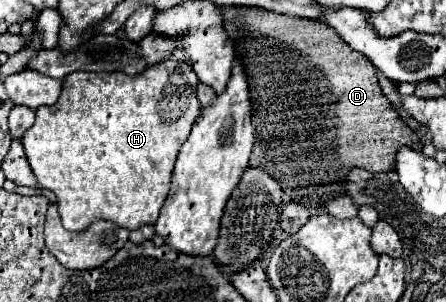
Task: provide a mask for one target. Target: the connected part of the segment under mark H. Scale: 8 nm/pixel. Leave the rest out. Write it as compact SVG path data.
M175 56L165 58L135 76L123 72L91 74L77 70L63 80L63 90L55 104L37 108L35 124L23 134L21 142L39 186L55 192L59 216L67 230L81 232L99 218L111 220L127 230L155 224L159 208L169 194L175 156L201 112L197 84L199 78L189 62Z

